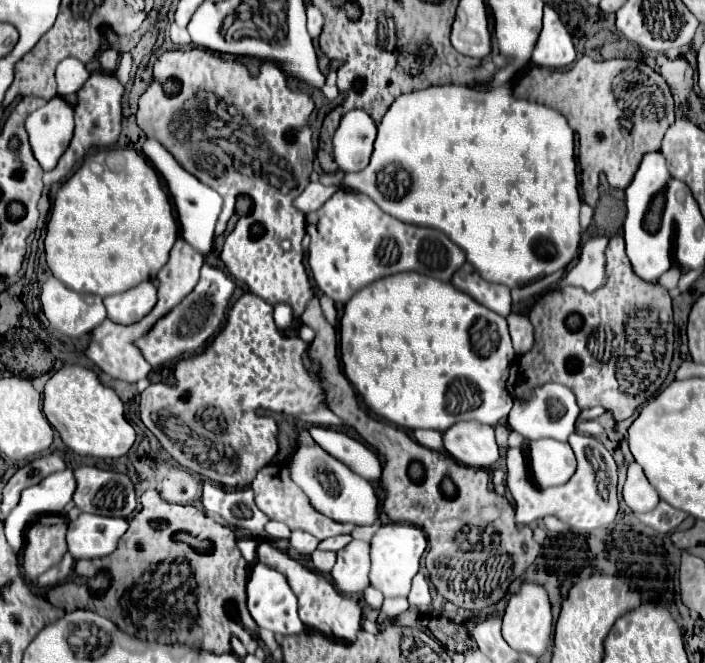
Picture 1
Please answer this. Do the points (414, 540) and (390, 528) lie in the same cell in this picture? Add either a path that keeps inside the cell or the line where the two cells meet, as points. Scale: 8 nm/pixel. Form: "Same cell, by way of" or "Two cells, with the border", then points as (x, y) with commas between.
Same cell, by way of (399, 542)

